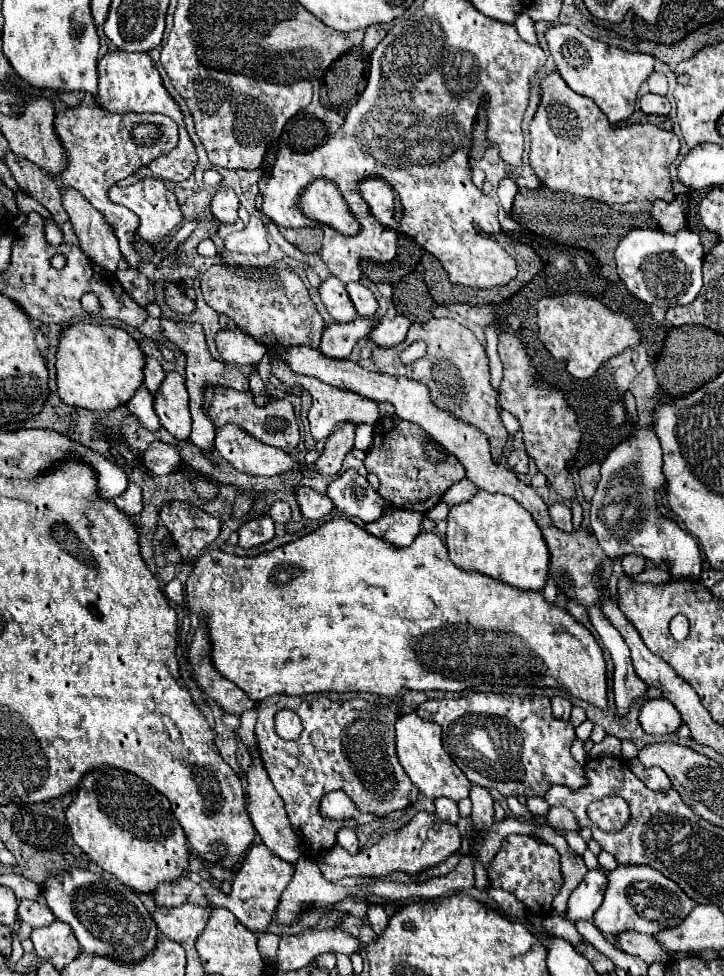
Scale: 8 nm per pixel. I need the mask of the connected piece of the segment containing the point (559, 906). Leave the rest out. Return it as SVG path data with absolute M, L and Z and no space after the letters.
M540 825L540 827L538 827L538 837L536 837L536 839L546 841L546 843L552 843L552 845L558 849L558 853L560 853L560 865L562 865L564 885L562 885L560 893L556 895L556 899L554 899L554 903L552 903L552 909L554 909L558 915L564 915L568 897L570 897L570 893L580 885L580 881L582 881L582 877L586 875L588 867L586 867L584 859L570 849L568 841L566 841L562 835L558 835L558 833L554 833L552 829L548 829L548 825Z

